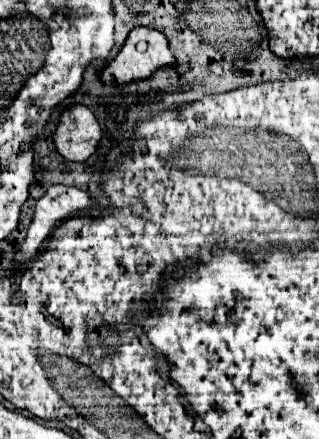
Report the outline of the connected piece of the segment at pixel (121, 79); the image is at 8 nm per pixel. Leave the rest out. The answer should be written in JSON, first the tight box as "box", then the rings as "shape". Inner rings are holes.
{"box":[102,27,176,85],"shape":[[[134,27],[128,33],[128,39],[124,43],[124,47],[120,49],[120,53],[116,55],[116,59],[102,71],[102,81],[104,83],[116,83],[116,85],[126,85],[132,81],[140,81],[140,79],[148,79],[152,77],[152,73],[156,73],[158,69],[164,67],[176,67],[176,57],[170,53],[168,49],[168,41],[160,31],[148,29],[148,27]]]}

